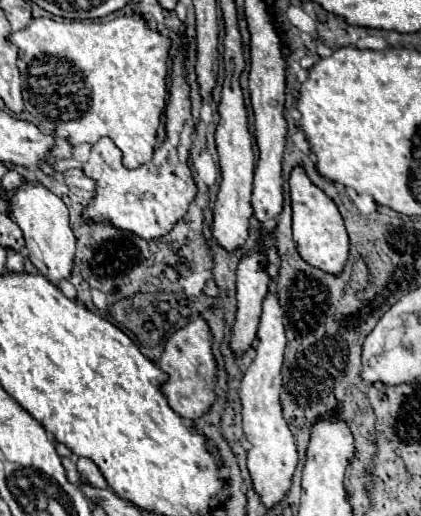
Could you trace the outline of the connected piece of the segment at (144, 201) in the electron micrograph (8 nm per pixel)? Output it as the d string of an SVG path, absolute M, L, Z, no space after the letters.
M180 45L178 55L172 59L172 87L166 105L166 139L154 151L152 159L138 169L126 169L122 165L120 151L110 139L100 139L94 143L92 153L84 165L84 175L96 181L96 193L90 205L82 211L88 223L110 223L116 229L132 231L134 235L150 241L166 235L176 221L186 215L190 201L196 195L196 185L188 169L188 151L192 145L194 121L190 113L190 85L186 79L186 45Z

